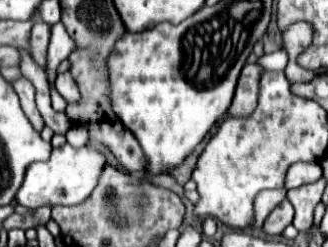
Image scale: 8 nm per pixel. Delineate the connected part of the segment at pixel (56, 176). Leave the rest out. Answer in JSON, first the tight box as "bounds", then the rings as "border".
{"bounds":[17,143,105,209],"border":[[[65,143],[59,149],[53,149],[51,157],[41,163],[33,163],[27,169],[25,181],[17,193],[17,201],[25,207],[37,209],[43,205],[79,205],[85,201],[91,191],[95,189],[101,169],[105,167],[105,155],[89,145],[83,145],[79,149]]]}

